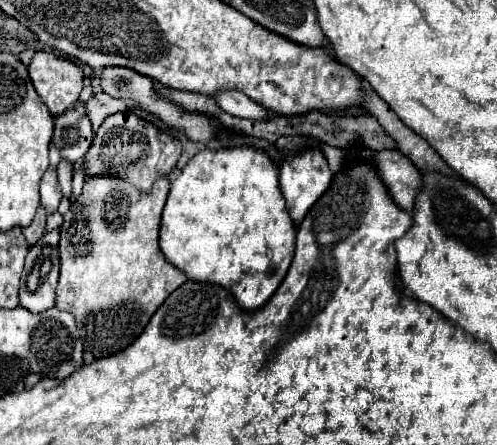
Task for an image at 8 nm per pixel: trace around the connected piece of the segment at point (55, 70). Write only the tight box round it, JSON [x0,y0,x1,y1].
[27,51,83,115]

